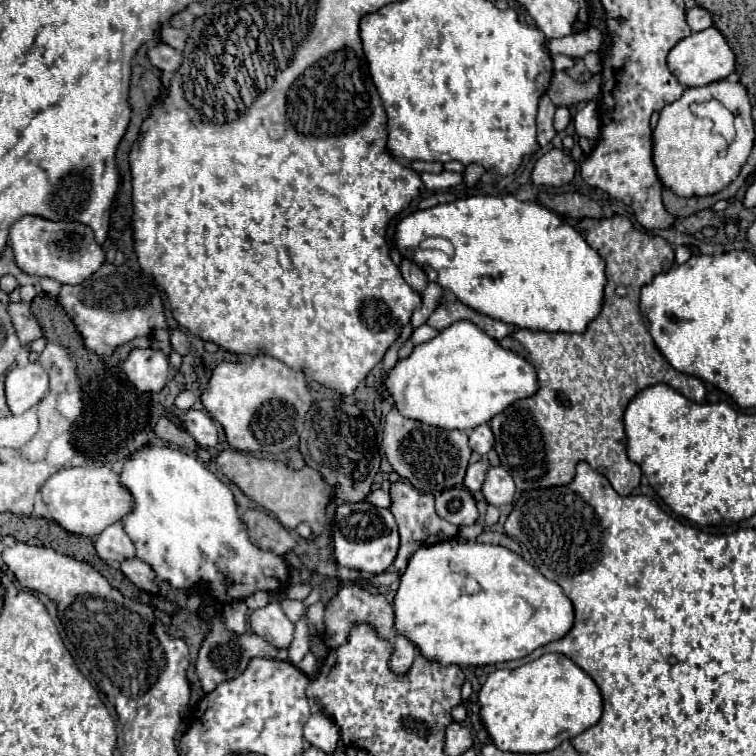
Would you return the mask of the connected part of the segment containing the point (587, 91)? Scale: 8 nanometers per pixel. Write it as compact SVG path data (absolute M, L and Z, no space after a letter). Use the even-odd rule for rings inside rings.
M554 71L552 83L548 87L548 97L554 105L572 107L580 101L599 101L602 93L602 77L600 73L592 76L588 83L578 83L572 77L568 77L564 71Z

